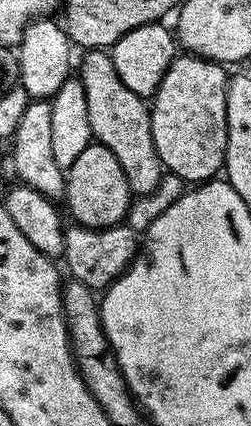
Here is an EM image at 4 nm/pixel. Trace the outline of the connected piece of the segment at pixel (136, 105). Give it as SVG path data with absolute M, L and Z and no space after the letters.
M90 49L84 56L79 79L83 83L83 91L87 91L87 119L91 119L96 144L107 147L107 151L119 159L119 167L123 167L123 175L127 175L130 194L146 196L159 187L163 176L163 166L149 126L150 106L146 98L135 95L135 91L119 79L113 57L106 50Z

